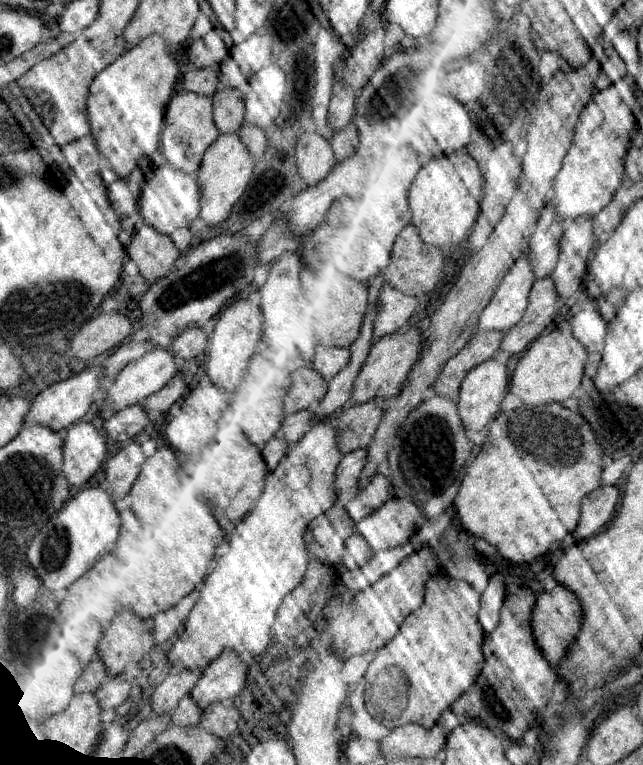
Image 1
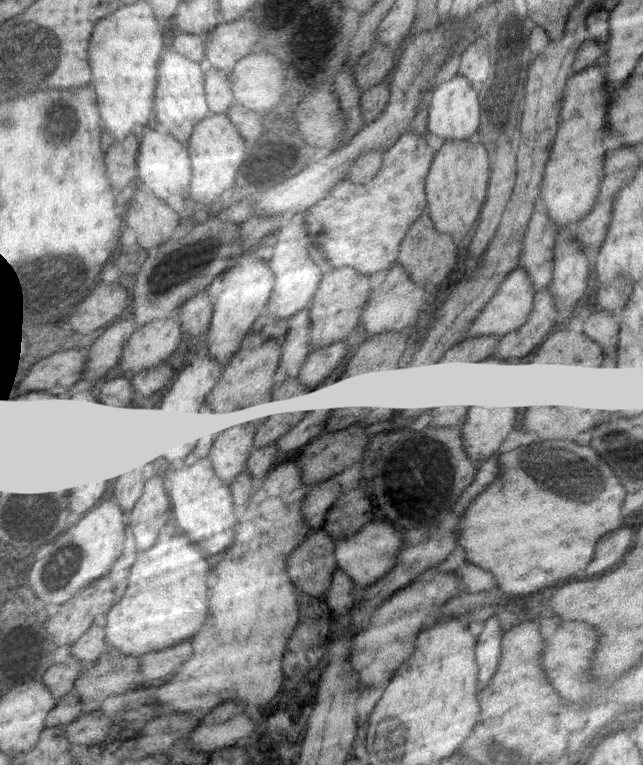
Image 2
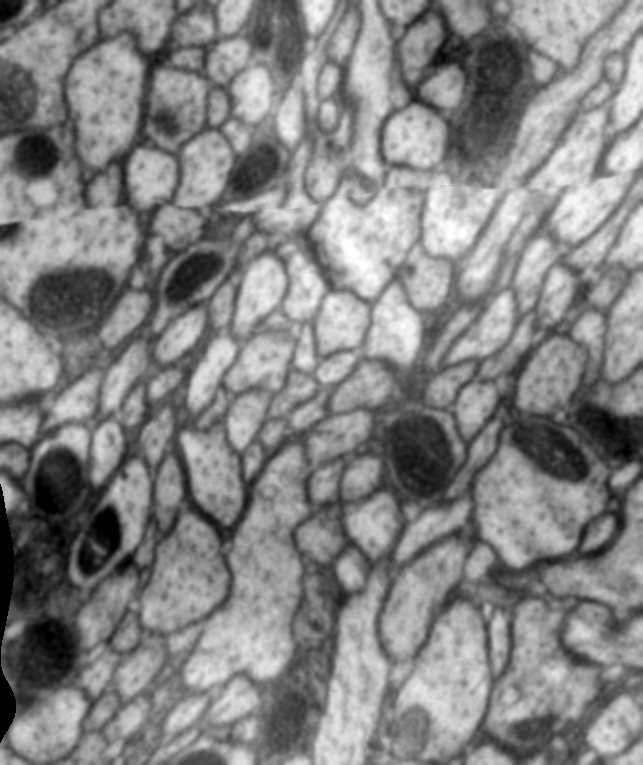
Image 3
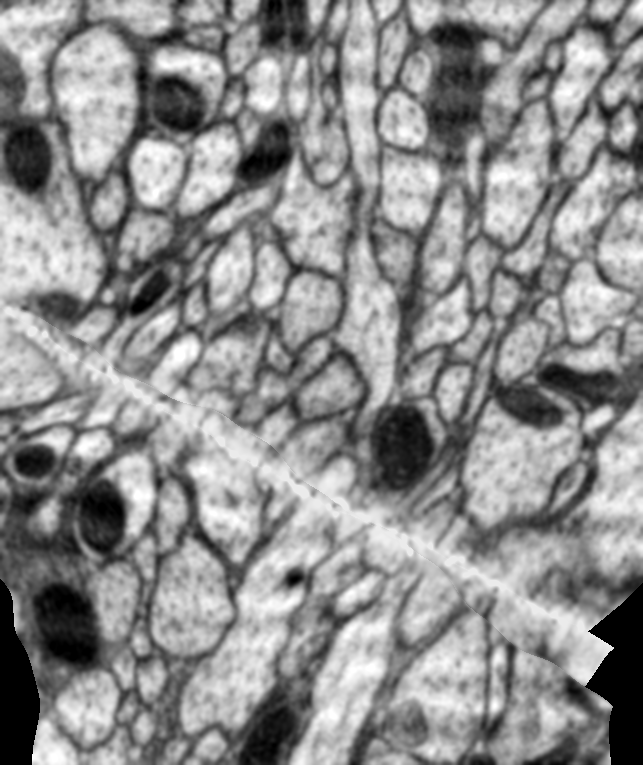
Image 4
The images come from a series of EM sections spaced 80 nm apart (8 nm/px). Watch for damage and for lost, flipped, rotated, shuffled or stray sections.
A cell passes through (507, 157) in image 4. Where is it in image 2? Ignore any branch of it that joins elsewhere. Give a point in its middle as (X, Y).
(571, 183)

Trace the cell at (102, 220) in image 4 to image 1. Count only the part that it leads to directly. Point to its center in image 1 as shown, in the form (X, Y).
(125, 193)

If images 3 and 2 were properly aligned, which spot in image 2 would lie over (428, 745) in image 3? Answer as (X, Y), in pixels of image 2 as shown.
(407, 757)

